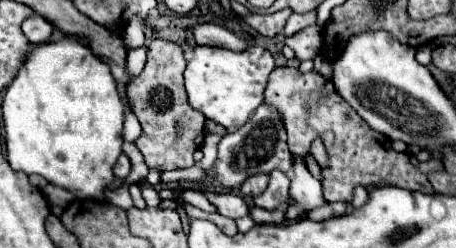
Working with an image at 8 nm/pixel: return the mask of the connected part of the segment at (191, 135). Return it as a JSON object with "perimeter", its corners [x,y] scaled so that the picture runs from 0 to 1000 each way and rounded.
{"perimeter":[[[322,161],[322,258],[305,306],[279,339],[279,395],[292,460],[305,476],[314,532],[296,573],[327,677],[414,677],[428,661],[423,613],[450,565],[450,468],[410,419],[401,347],[406,234],[388,177],[366,161]]]}

